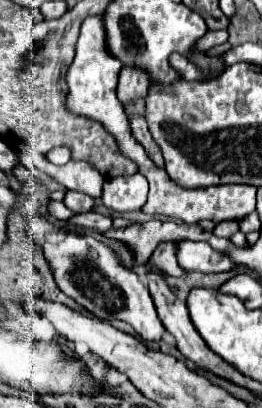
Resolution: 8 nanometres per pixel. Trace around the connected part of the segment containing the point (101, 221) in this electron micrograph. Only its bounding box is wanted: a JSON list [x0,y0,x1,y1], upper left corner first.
[68,212,114,232]

